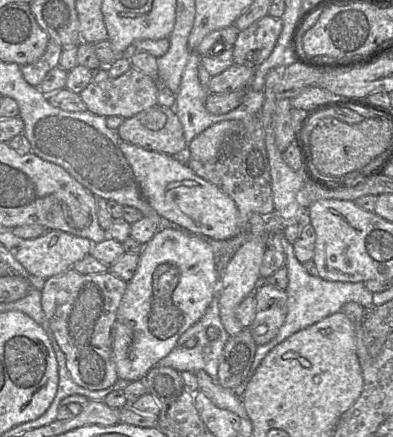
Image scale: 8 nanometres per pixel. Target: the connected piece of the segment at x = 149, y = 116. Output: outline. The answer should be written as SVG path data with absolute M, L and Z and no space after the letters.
M157 102L124 119L117 131L123 141L146 150L176 156L186 164L190 158L183 127L173 107Z

